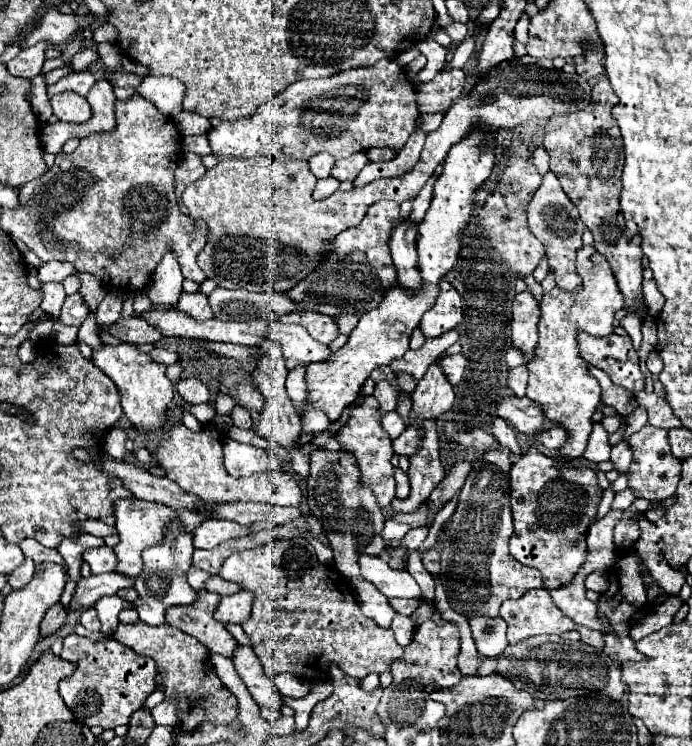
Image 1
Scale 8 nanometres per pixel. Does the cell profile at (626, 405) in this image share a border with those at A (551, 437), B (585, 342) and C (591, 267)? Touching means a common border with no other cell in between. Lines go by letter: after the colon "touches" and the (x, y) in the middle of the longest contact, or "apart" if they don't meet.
A: apart
B: touches (611, 379)
C: touches (595, 379)

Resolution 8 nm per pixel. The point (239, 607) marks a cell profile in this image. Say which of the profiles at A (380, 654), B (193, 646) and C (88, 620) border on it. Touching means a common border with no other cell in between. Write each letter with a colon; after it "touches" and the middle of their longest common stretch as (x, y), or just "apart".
A: touches (252, 603)
B: apart
C: apart

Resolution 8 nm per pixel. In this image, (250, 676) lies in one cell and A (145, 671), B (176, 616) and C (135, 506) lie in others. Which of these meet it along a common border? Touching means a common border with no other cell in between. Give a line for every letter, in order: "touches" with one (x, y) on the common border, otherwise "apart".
A: apart
B: touches (234, 651)
C: apart

